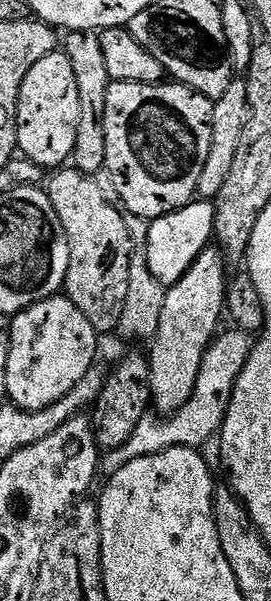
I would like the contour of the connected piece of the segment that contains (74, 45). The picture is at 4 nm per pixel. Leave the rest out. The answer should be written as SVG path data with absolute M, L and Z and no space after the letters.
M69 31L63 36L62 50L74 69L78 81L78 138L74 140L71 166L84 175L99 176L106 168L106 93L110 82L106 73L106 56L102 54L102 41L94 31Z

